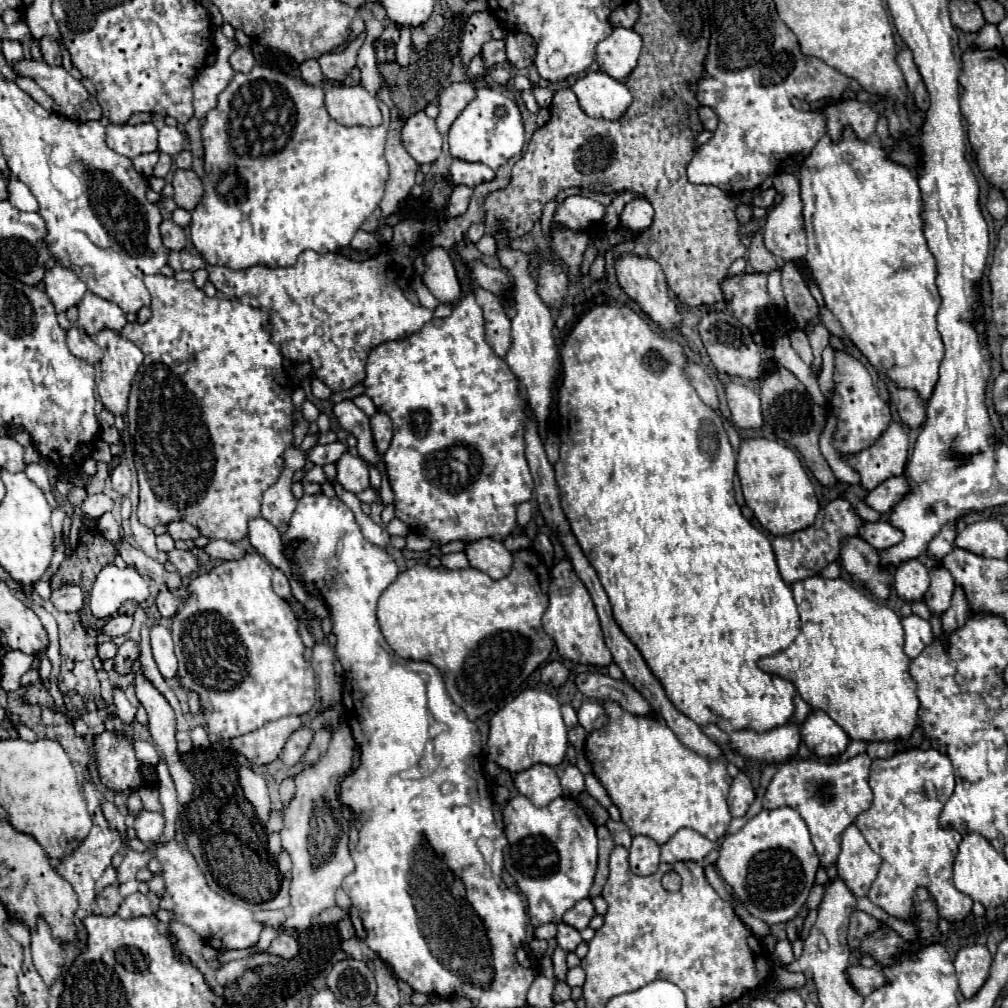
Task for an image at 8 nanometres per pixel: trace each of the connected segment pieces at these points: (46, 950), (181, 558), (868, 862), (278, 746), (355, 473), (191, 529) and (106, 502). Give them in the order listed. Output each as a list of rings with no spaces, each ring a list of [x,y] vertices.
[[[38,917],[38,923],[32,929],[32,959],[44,983],[46,985],[54,983],[56,977],[60,975],[64,953],[62,953],[62,943],[52,935],[48,923],[42,917]]]
[[[174,549],[174,551],[168,553],[168,561],[178,569],[178,573],[180,573],[182,577],[188,577],[188,575],[192,575],[196,569],[200,569],[198,559],[196,559],[190,551],[178,551],[178,549]]]
[[[852,825],[842,835],[842,851],[838,857],[838,877],[854,893],[866,897],[880,869],[880,857],[870,849],[862,831]]]
[[[292,715],[276,719],[248,735],[242,735],[240,739],[232,739],[232,747],[254,765],[268,765],[278,759],[290,733],[294,733],[300,727],[302,727],[302,717]]]
[[[344,453],[338,463],[338,483],[350,491],[350,493],[362,493],[364,489],[370,487],[370,479],[368,479],[368,465],[364,463],[364,459],[352,455],[352,453]]]
[[[174,521],[174,523],[170,523],[168,525],[168,533],[170,533],[172,539],[184,539],[184,541],[200,537],[198,529],[194,525],[186,523],[186,521]]]
[[[104,493],[88,495],[81,505],[82,510],[91,518],[98,519],[113,509],[113,501]]]

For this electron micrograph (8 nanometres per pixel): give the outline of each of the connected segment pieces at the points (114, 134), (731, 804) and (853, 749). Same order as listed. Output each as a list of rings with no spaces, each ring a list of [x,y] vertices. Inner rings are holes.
[[[152,123],[142,125],[108,125],[108,147],[116,153],[134,159],[144,153],[158,151],[158,129]]]
[[[738,775],[732,781],[730,795],[728,795],[728,809],[732,817],[744,817],[748,807],[754,801],[754,789],[750,785],[750,779],[746,775]]]
[[[852,741],[852,743],[848,745],[848,749],[836,759],[836,762],[846,761],[846,759],[850,759],[852,755],[864,753],[864,751],[866,751],[866,745],[868,745],[866,741]]]

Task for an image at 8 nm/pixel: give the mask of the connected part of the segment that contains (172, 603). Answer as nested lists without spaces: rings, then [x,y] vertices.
[[[160,587],[160,593],[156,597],[156,607],[158,607],[160,615],[166,619],[174,617],[178,605],[180,605],[180,597],[176,597],[172,591],[168,591],[168,587]]]

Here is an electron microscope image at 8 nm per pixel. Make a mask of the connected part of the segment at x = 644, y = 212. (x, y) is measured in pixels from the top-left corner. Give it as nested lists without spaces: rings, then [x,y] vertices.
[[[638,197],[638,199],[632,199],[624,207],[624,211],[620,215],[620,225],[626,231],[630,231],[630,233],[640,235],[640,233],[644,233],[652,225],[652,217],[654,217],[652,205],[646,199]]]

